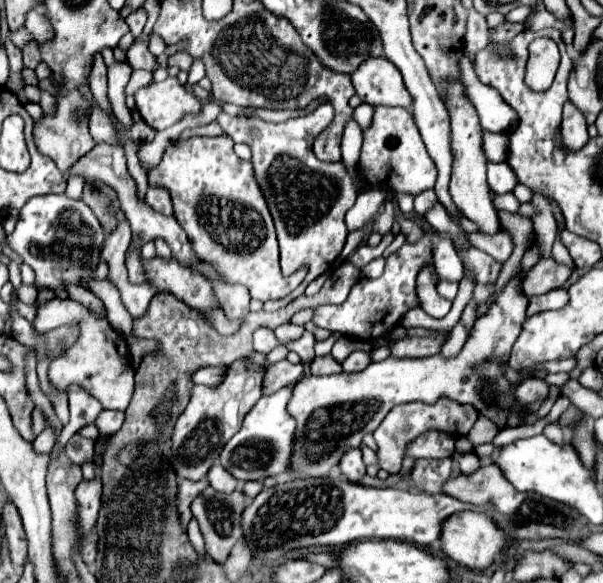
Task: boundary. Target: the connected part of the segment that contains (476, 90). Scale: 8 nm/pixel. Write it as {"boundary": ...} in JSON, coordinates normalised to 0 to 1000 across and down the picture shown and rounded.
{"boundary":[[[769,93],[760,106],[766,120],[766,148],[773,148],[773,165],[793,192],[796,216],[813,226],[842,226],[856,213],[856,196],[839,182],[836,168],[816,148],[806,148],[793,137],[776,96]]]}

